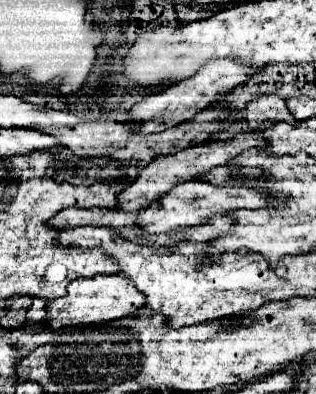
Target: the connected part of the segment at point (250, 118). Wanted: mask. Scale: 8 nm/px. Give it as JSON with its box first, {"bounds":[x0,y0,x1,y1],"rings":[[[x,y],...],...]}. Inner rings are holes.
{"bounds":[244,94,296,128],"rings":[[[262,94],[256,100],[248,102],[244,114],[246,114],[246,122],[250,128],[256,128],[264,122],[280,122],[280,120],[290,122],[290,124],[296,122],[296,118],[288,112],[284,100],[276,94],[270,94],[270,96]]]}

